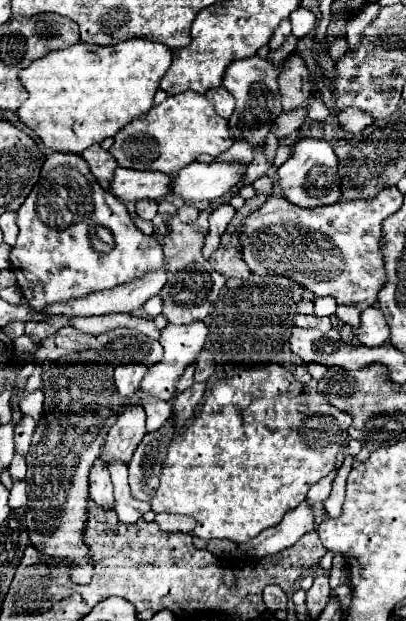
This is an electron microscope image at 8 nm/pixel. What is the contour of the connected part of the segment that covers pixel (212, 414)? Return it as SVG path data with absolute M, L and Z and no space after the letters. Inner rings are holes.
M270 364L244 370L224 383L217 383L214 394L206 398L194 422L170 442L168 456L162 464L160 486L150 502L152 512L172 512L196 518L198 524L194 534L202 540L226 538L238 544L248 542L264 528L280 524L288 510L304 502L308 488L332 472L336 454L348 436L348 426L348 414L334 408L310 386L298 382L284 366ZM314 414L324 418L316 418L318 424L314 424L314 418L310 418Z

